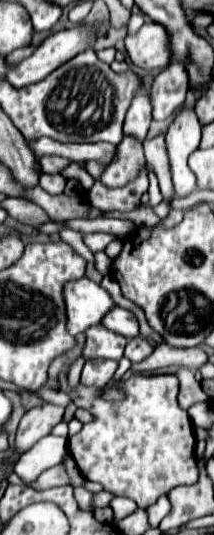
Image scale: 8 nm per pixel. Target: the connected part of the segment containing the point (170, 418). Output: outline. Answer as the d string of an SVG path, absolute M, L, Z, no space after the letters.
M62 374L62 390L80 408L90 408L94 412L94 422L84 424L82 430L68 438L68 450L76 460L80 472L86 480L100 482L104 490L116 496L128 496L136 500L140 508L152 506L160 494L182 486L194 484L198 480L198 468L194 458L194 426L190 416L178 408L178 378L172 374L138 374L126 382L106 384L106 388L126 388L126 400L122 404L106 404L98 400L106 388L86 388L78 386L72 390Z

